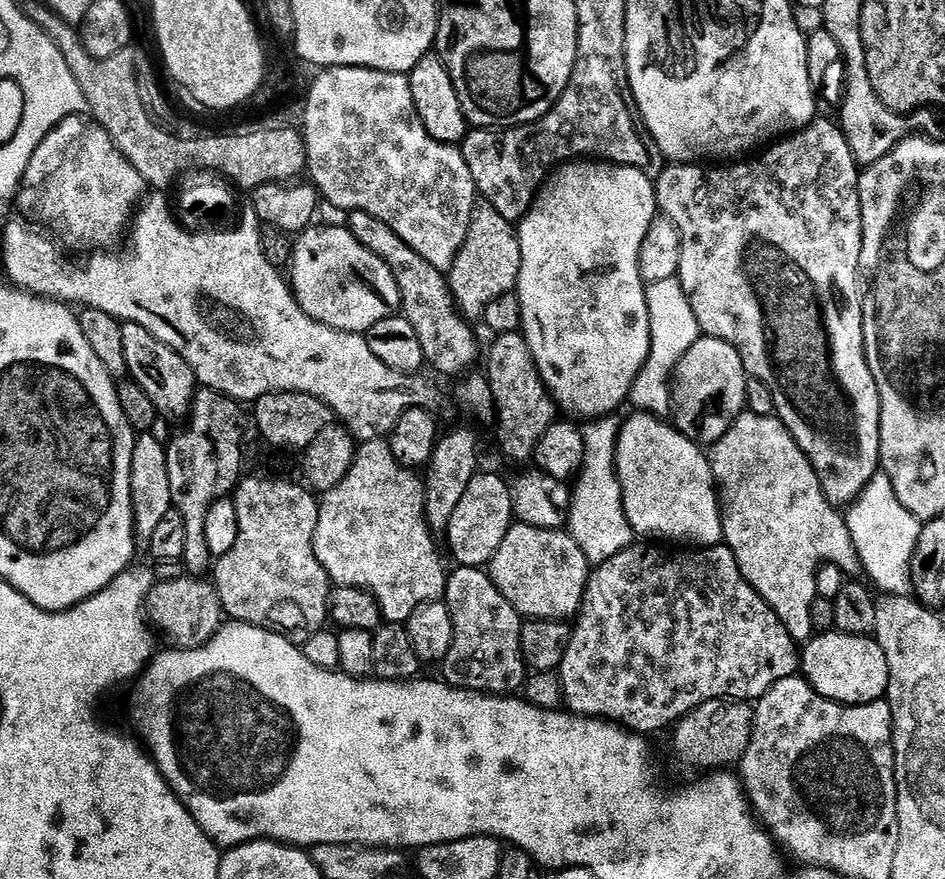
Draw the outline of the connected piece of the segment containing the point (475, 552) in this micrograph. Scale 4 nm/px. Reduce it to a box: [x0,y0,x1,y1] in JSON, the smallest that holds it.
[446,472,514,568]

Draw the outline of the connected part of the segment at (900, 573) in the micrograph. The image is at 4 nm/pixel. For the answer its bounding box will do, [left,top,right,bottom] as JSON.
[846,471,922,596]

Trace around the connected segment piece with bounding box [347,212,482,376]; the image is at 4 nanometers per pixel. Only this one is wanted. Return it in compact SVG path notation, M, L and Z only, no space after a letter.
M353 212L348 217L348 231L366 246L386 266L390 266L390 274L394 274L394 282L398 282L400 291L400 306L402 315L414 326L418 334L418 342L422 342L422 354L424 355L427 367L433 368L436 372L441 372L444 376L456 376L463 368L468 368L476 360L476 355L481 355L482 348L476 345L476 336L472 333L472 328L460 317L457 307L458 301L452 295L451 288L448 287L448 277L440 272L422 254L418 254L386 222L374 218L374 214L365 212Z

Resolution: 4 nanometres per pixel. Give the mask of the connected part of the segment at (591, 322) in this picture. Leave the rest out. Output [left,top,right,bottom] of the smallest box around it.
[515,158,658,418]

